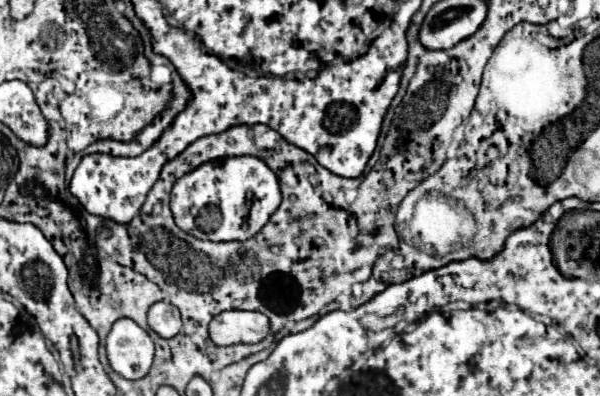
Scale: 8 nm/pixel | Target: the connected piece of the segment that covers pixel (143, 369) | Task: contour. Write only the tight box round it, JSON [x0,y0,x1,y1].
[107,318,155,380]

